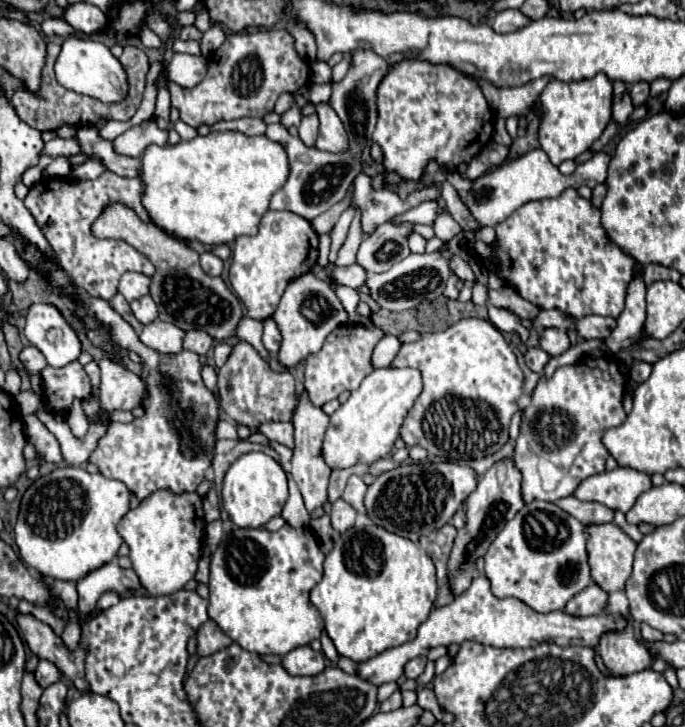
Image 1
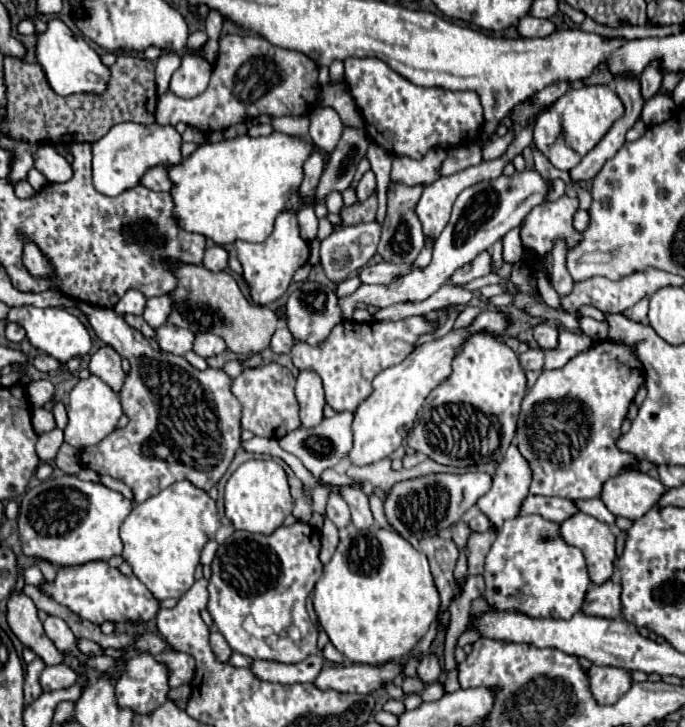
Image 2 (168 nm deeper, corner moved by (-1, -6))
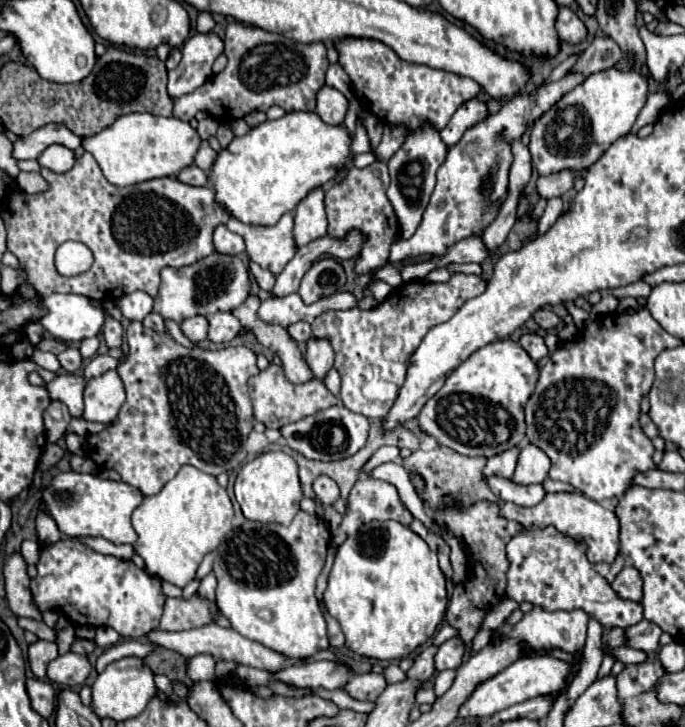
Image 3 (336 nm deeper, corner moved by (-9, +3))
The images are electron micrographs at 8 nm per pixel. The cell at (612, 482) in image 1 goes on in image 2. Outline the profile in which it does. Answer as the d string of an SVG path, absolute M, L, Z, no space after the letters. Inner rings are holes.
M629 470L609 478L603 484L599 498L615 516L639 520L649 508L657 504L663 492L665 486L659 480L651 478L649 474Z

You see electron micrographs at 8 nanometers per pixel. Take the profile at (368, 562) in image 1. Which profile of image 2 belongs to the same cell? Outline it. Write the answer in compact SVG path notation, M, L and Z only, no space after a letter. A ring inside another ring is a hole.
M365 530L345 536L333 558L325 564L325 572L313 590L313 606L319 616L319 624L327 632L331 644L351 662L359 664L383 664L407 656L417 642L425 636L439 612L439 592L429 572L427 556L417 552L407 540L393 530Z

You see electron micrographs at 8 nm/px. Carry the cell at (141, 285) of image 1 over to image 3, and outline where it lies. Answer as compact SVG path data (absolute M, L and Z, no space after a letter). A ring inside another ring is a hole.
M135 291L129 295L123 295L119 299L121 313L131 321L143 321L153 311L153 297L149 297L143 291Z

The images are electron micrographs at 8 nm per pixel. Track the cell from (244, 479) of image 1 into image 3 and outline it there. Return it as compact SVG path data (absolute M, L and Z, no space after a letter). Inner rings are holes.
M269 451L269 453L255 457L247 465L243 465L243 469L236 477L235 499L243 515L251 521L289 525L295 513L299 511L299 503L303 499L295 459L283 451Z

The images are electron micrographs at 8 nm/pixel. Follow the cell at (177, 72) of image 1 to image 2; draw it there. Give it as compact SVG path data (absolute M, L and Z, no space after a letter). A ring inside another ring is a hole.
M185 52L183 62L179 70L175 70L169 88L175 96L193 98L207 88L209 76L211 76L211 64L203 58L193 56L193 52Z

